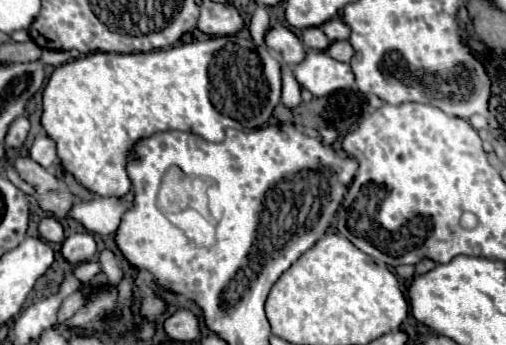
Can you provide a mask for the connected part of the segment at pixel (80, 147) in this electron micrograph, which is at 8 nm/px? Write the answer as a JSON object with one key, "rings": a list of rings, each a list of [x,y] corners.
{"rings":[[[217,36],[217,38],[209,38],[203,42],[189,42],[189,44],[179,44],[173,46],[169,50],[153,50],[153,52],[137,52],[137,54],[117,54],[117,52],[93,52],[87,54],[83,58],[75,58],[67,64],[61,64],[55,68],[55,72],[51,74],[47,86],[43,88],[43,114],[41,114],[41,126],[45,128],[47,136],[55,142],[57,148],[57,156],[63,164],[63,168],[67,172],[71,172],[75,176],[75,180],[85,186],[89,192],[97,194],[97,196],[125,196],[131,190],[131,180],[127,176],[125,164],[127,160],[133,156],[133,146],[139,138],[151,136],[155,132],[161,130],[183,130],[183,132],[195,132],[201,138],[209,140],[209,142],[221,142],[225,136],[225,128],[237,128],[237,130],[245,130],[245,128],[261,128],[271,120],[271,112],[273,108],[279,104],[281,100],[281,64],[271,58],[271,54],[267,52],[267,46],[255,46],[251,38],[243,38],[243,36]]]}

